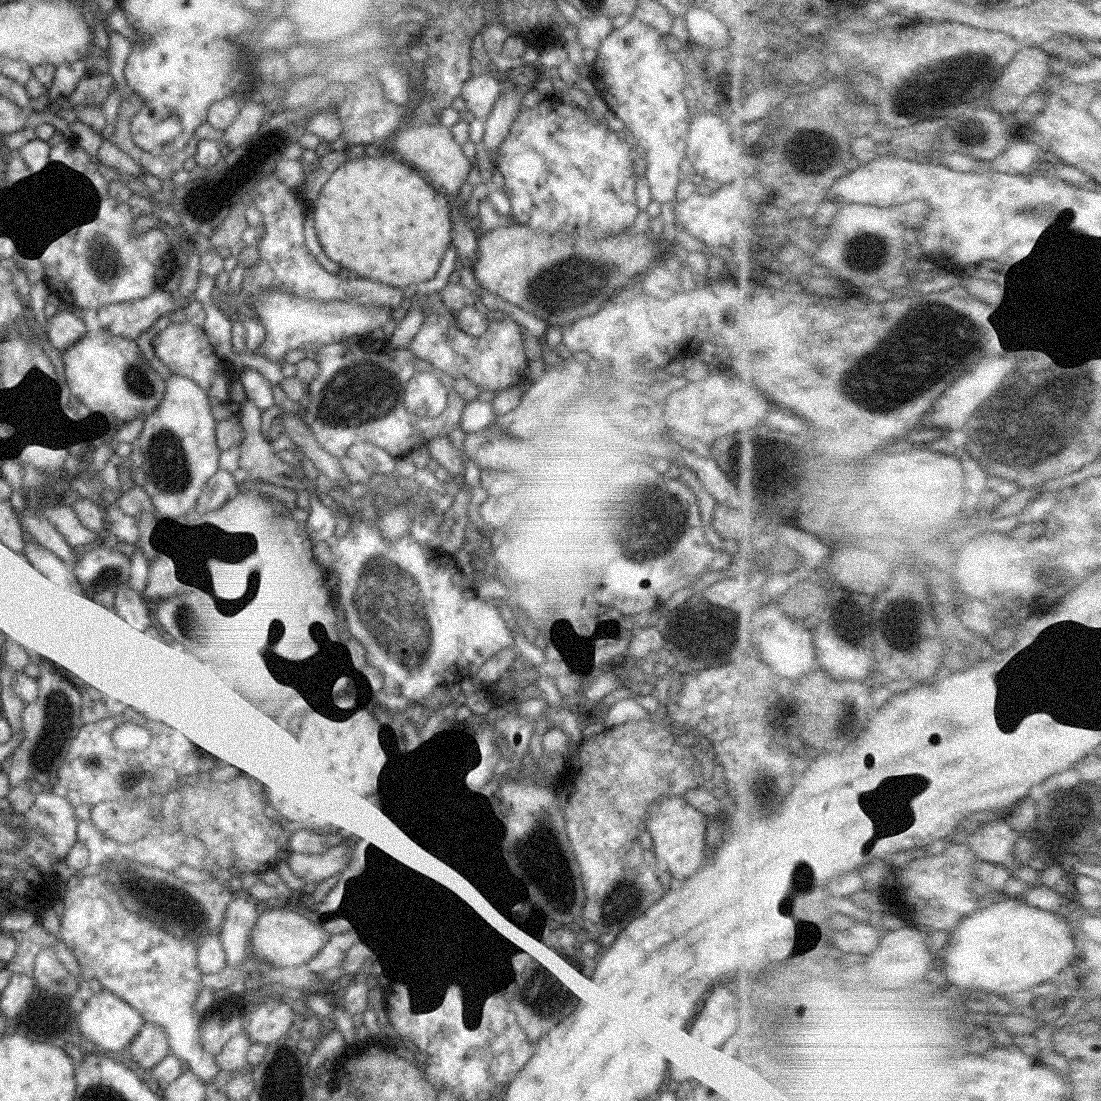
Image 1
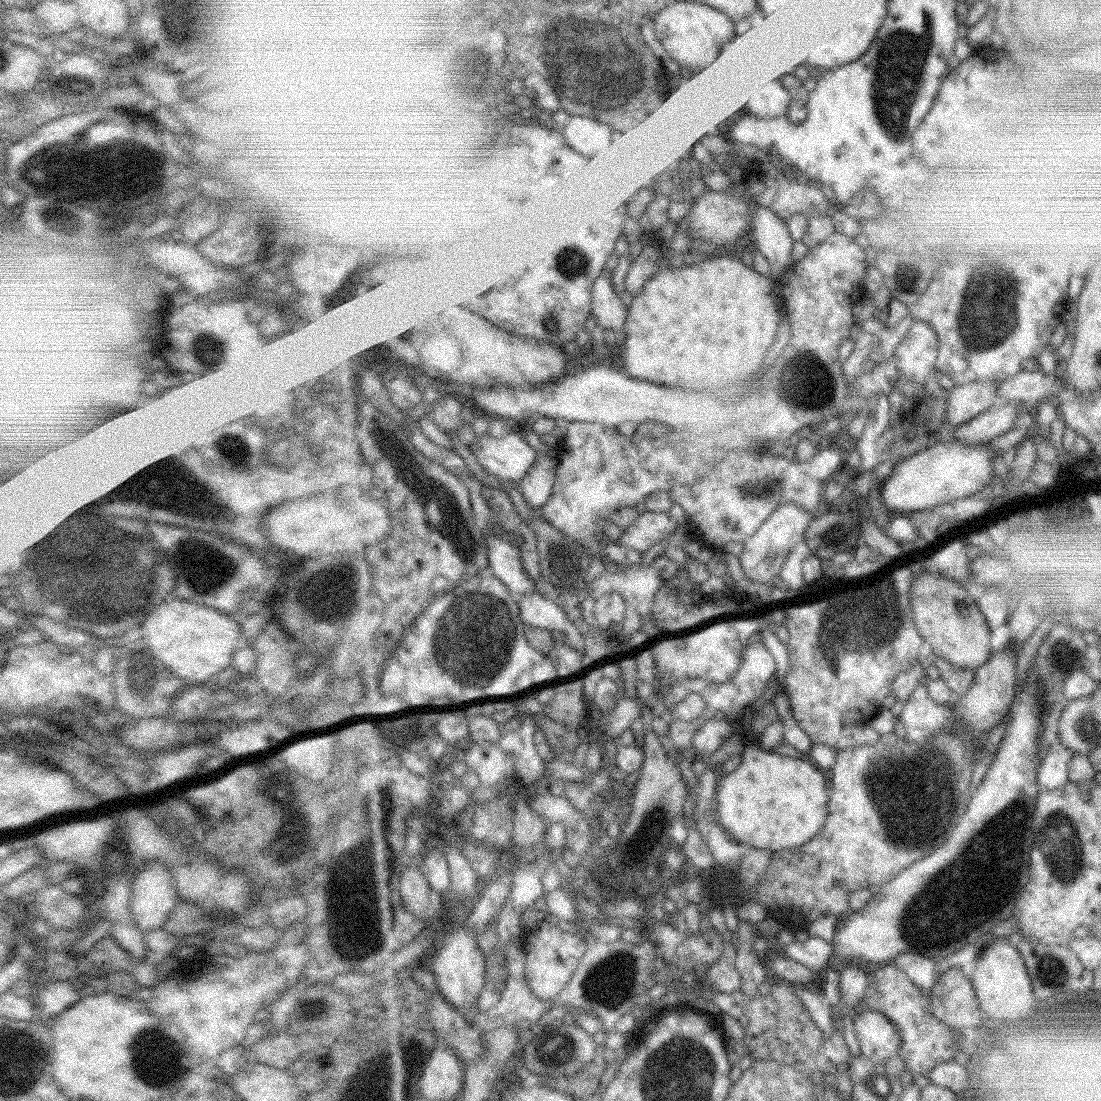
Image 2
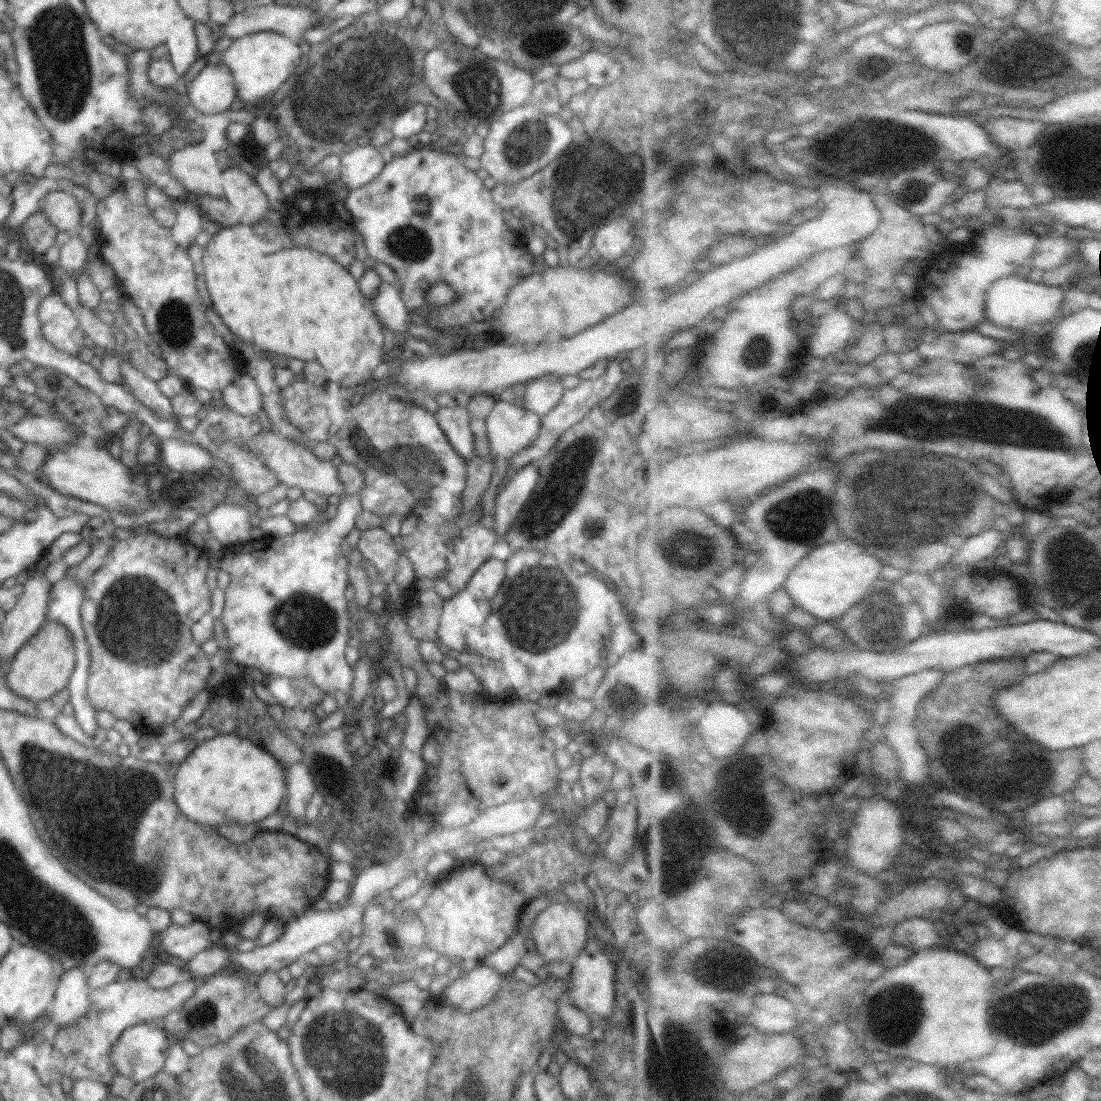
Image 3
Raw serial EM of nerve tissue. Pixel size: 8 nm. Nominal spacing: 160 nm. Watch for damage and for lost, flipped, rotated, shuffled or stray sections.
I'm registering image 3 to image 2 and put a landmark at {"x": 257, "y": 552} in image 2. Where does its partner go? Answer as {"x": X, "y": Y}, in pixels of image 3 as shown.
{"x": 755, "y": 501}

